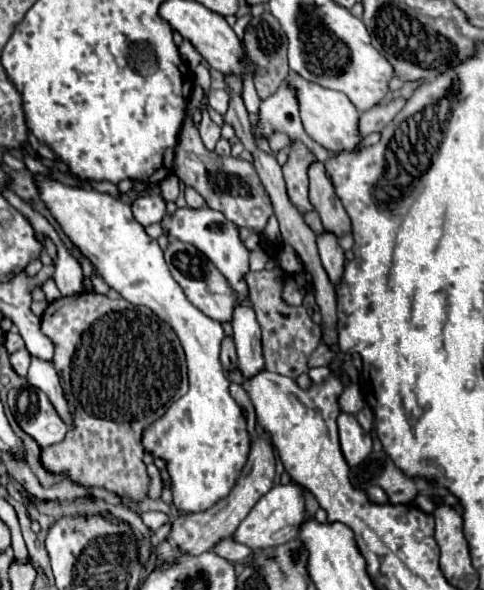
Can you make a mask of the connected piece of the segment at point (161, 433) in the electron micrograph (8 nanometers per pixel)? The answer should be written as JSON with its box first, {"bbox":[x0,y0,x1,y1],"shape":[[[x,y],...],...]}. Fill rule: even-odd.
{"bbox":[36,175,250,513],"shape":[[[36,175],[36,183],[42,201],[60,223],[64,235],[92,261],[102,279],[126,301],[150,307],[178,335],[186,355],[188,393],[144,429],[142,447],[152,457],[166,461],[176,509],[186,513],[210,509],[232,491],[250,451],[244,413],[230,397],[230,381],[220,363],[220,343],[224,339],[222,325],[186,299],[166,267],[162,249],[134,219],[130,205],[112,195],[74,189],[42,175]]]}

